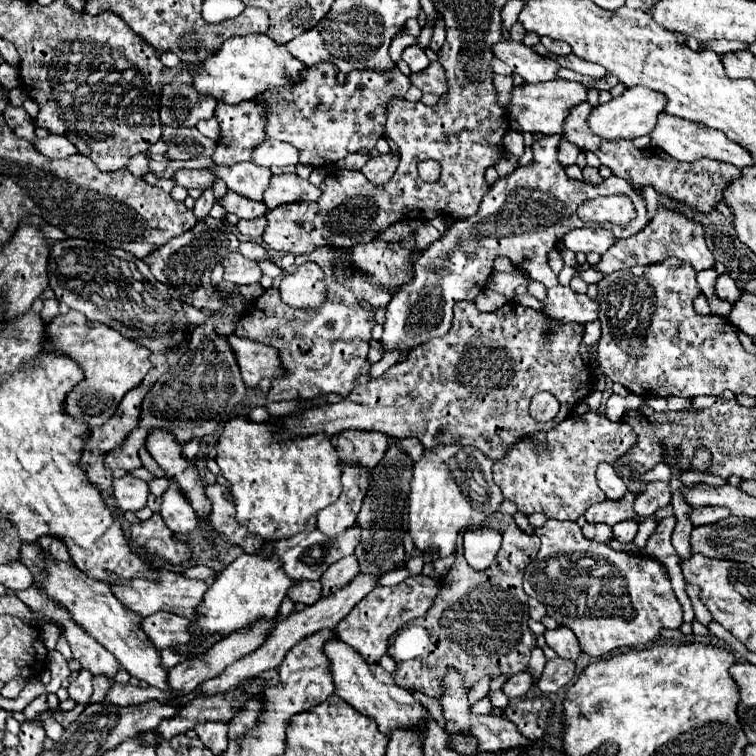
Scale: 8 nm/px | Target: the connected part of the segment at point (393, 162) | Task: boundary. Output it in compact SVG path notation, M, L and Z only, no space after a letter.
M385 153L385 155L377 155L373 159L369 159L361 173L375 185L381 185L381 183L387 183L395 169L397 169L397 163L399 163L399 155L397 153Z

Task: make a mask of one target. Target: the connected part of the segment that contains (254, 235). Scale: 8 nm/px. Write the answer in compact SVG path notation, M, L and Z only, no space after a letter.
M261 217L261 221L237 221L237 231L249 239L259 239L265 225L267 225L265 217Z

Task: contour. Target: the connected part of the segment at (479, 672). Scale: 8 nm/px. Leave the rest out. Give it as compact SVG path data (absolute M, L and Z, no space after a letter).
M499 513L499 533L503 535L501 549L499 549L493 565L485 571L475 571L467 565L467 561L463 557L463 547L461 547L461 535L459 535L457 559L455 559L453 567L449 569L449 573L441 579L439 629L433 623L435 621L433 615L427 613L421 619L421 623L415 621L411 625L405 625L401 629L401 633L397 635L397 641L393 645L389 645L389 655L397 661L397 671L393 677L395 677L395 683L399 687L413 691L415 683L417 683L417 691L425 693L427 697L439 699L445 693L443 677L445 677L447 669L457 669L463 673L463 687L465 689L471 689L471 685L485 675L489 675L491 679L495 679L497 675L505 675L509 679L515 673L527 671L529 655L531 655L531 649L535 647L535 635L527 627L529 613L527 613L527 595L523 593L523 573L525 573L525 567L537 555L539 541L537 541L537 535L523 533L515 525L513 517L503 515L503 513Z

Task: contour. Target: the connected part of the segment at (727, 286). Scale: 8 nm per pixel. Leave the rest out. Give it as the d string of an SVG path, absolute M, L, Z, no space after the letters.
M719 275L717 277L717 283L715 283L715 293L717 297L721 297L723 301L737 301L737 297L741 295L741 289L737 289L735 281L729 277L729 275Z

